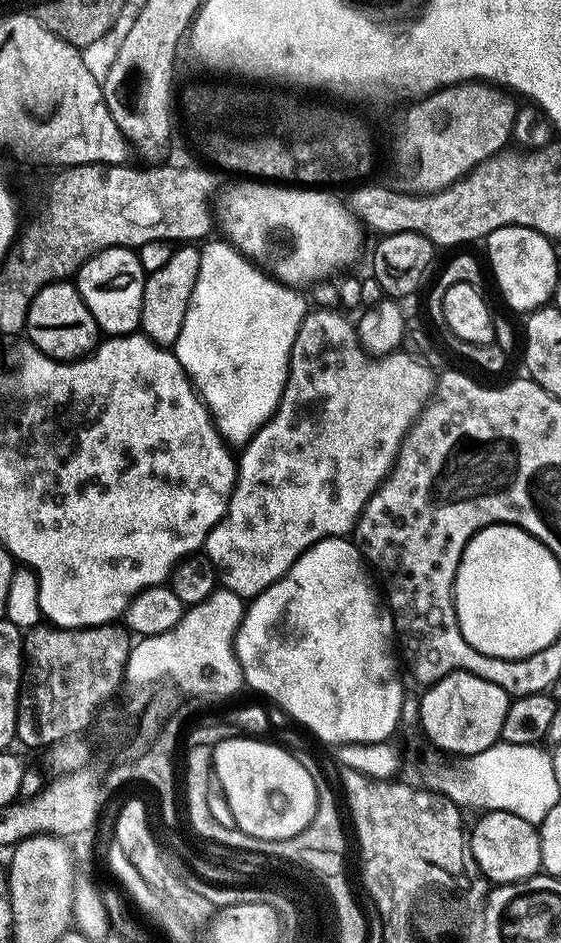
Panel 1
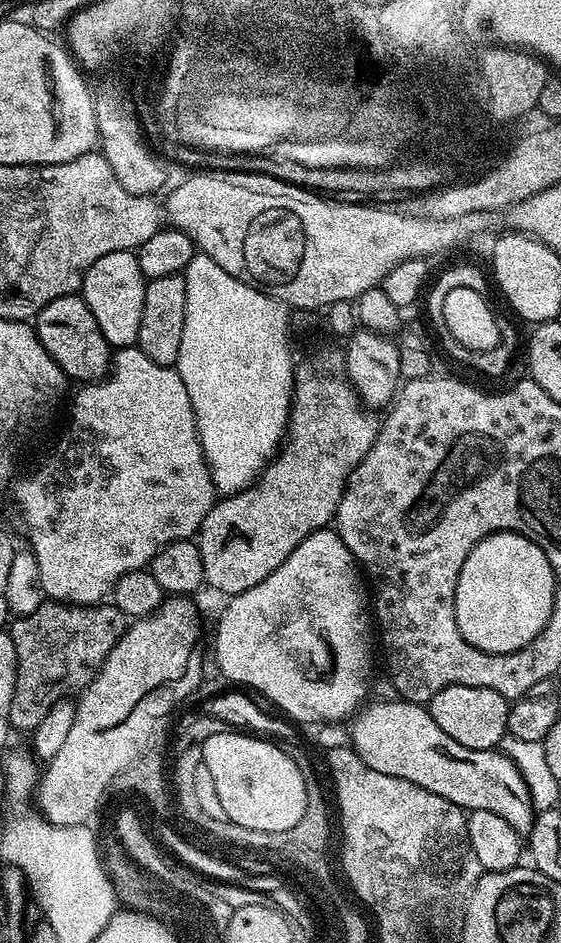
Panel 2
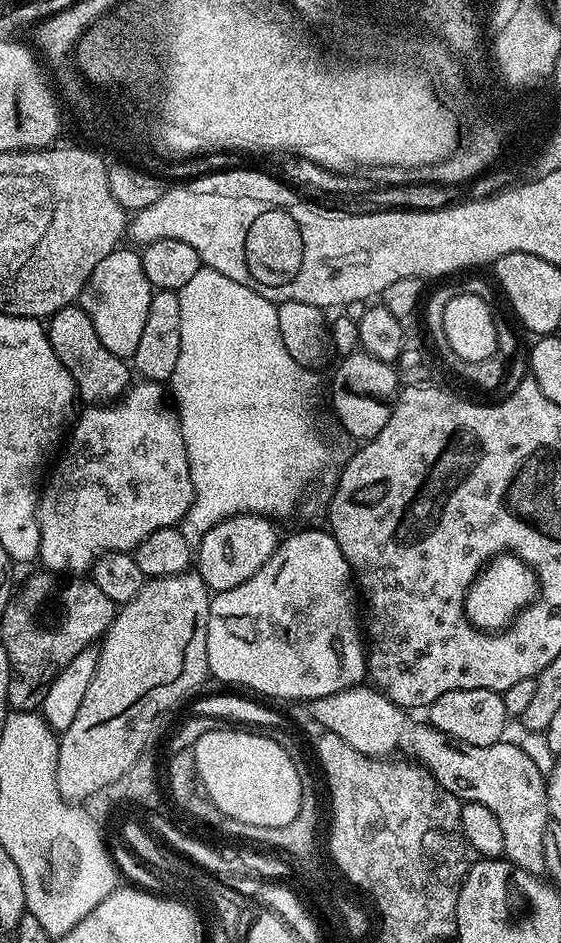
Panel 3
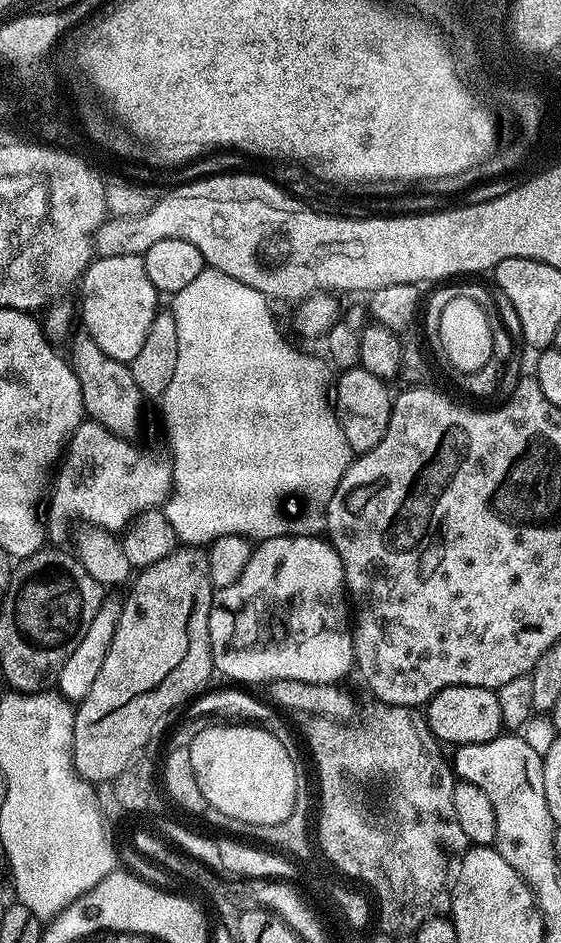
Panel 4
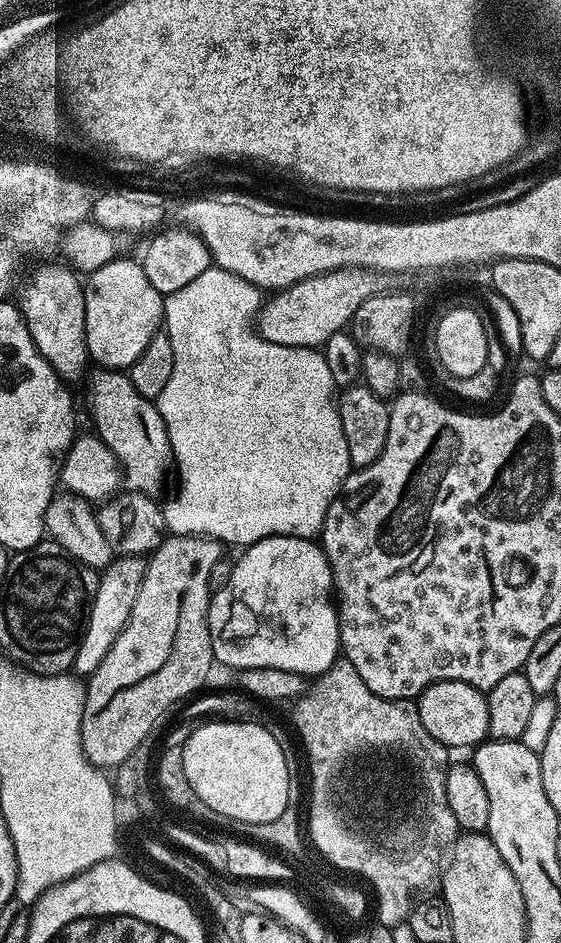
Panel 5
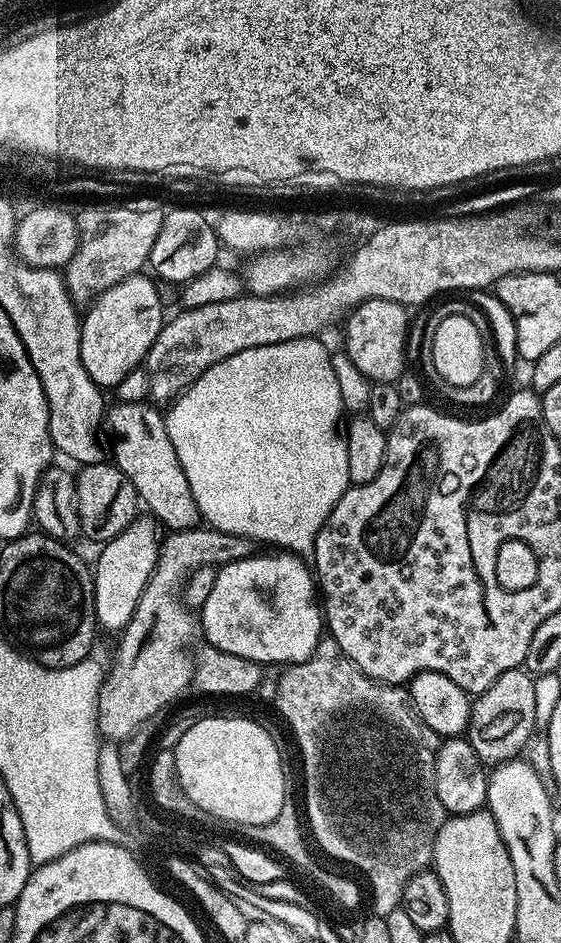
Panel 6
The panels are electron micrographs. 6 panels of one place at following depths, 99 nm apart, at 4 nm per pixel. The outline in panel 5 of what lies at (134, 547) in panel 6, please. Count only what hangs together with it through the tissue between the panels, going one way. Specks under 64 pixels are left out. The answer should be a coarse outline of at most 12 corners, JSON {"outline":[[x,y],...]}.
{"outline":[[147,561],[99,575],[73,671],[89,676],[125,628]]}

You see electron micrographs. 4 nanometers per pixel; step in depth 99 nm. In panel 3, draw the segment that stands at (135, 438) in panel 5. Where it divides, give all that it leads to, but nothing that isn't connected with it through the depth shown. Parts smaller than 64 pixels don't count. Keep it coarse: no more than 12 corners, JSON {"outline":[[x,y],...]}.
{"outline":[[85,308],[47,321],[50,346],[83,399],[115,402],[133,383]]}

